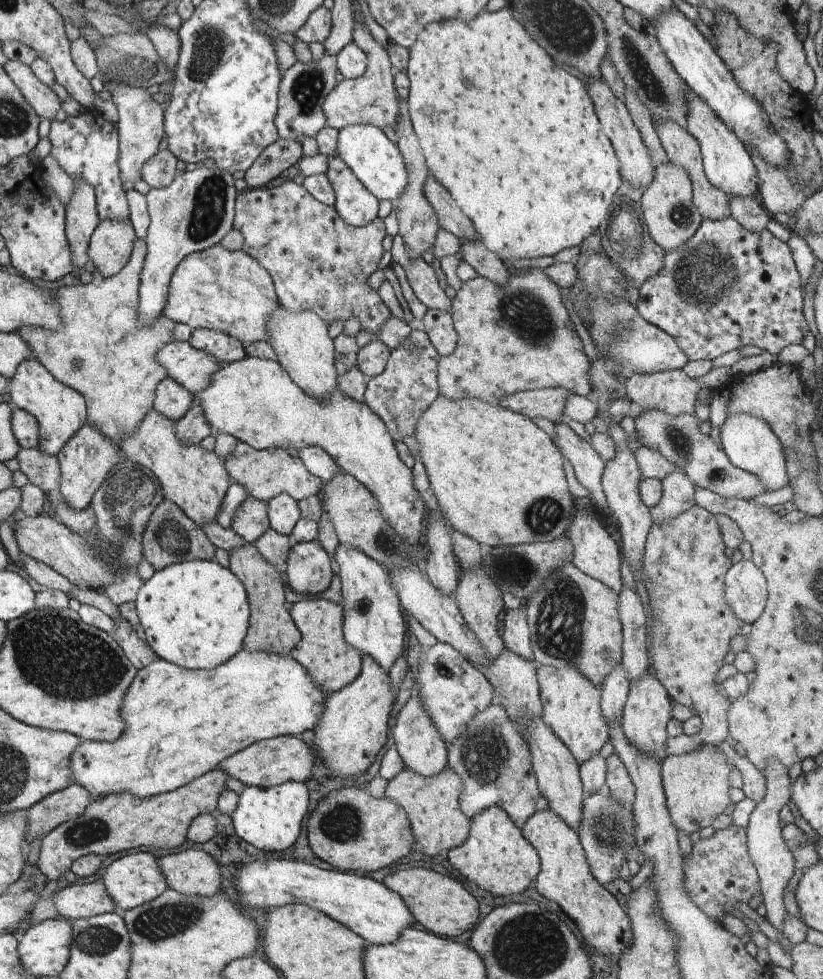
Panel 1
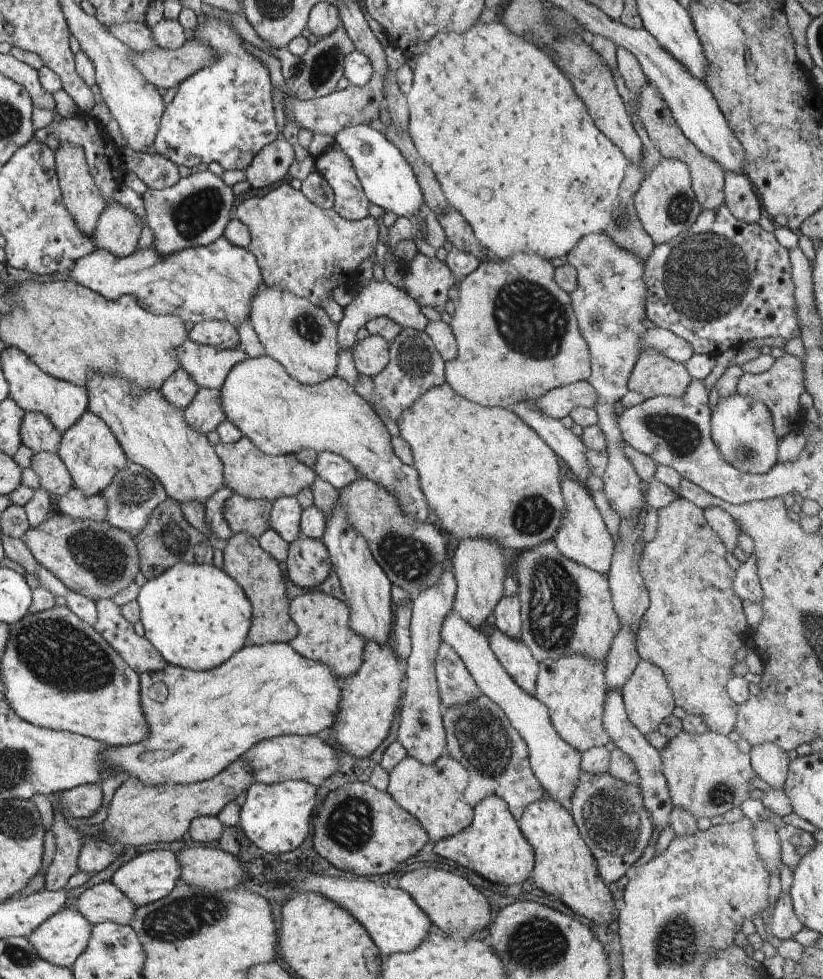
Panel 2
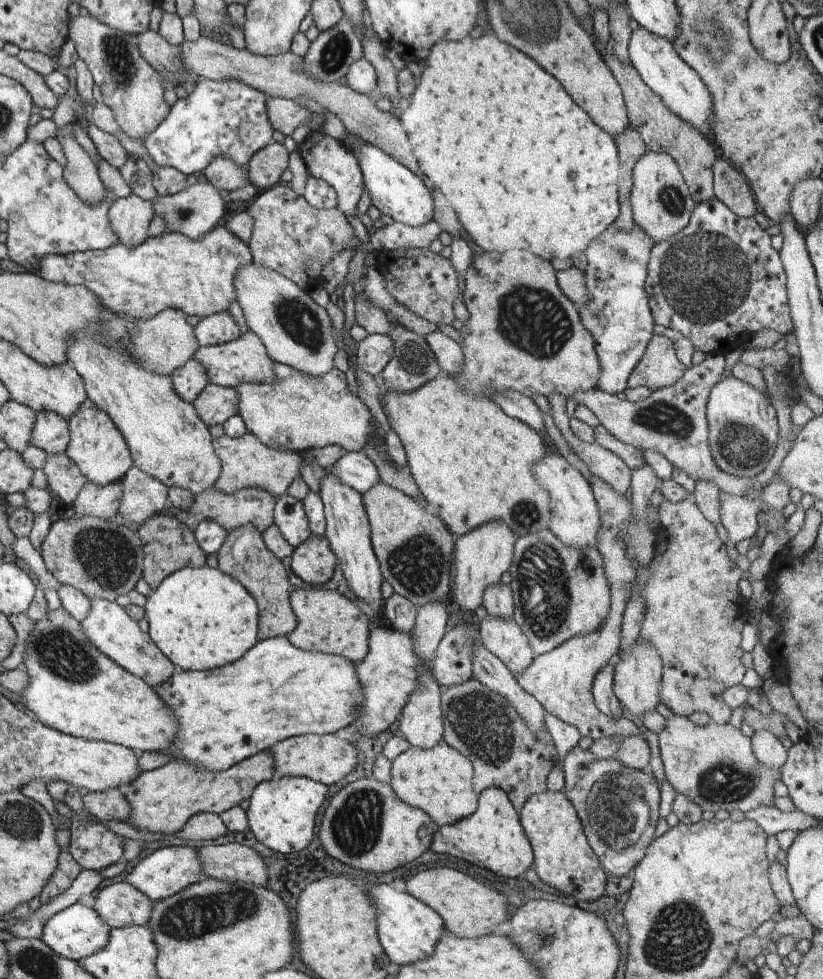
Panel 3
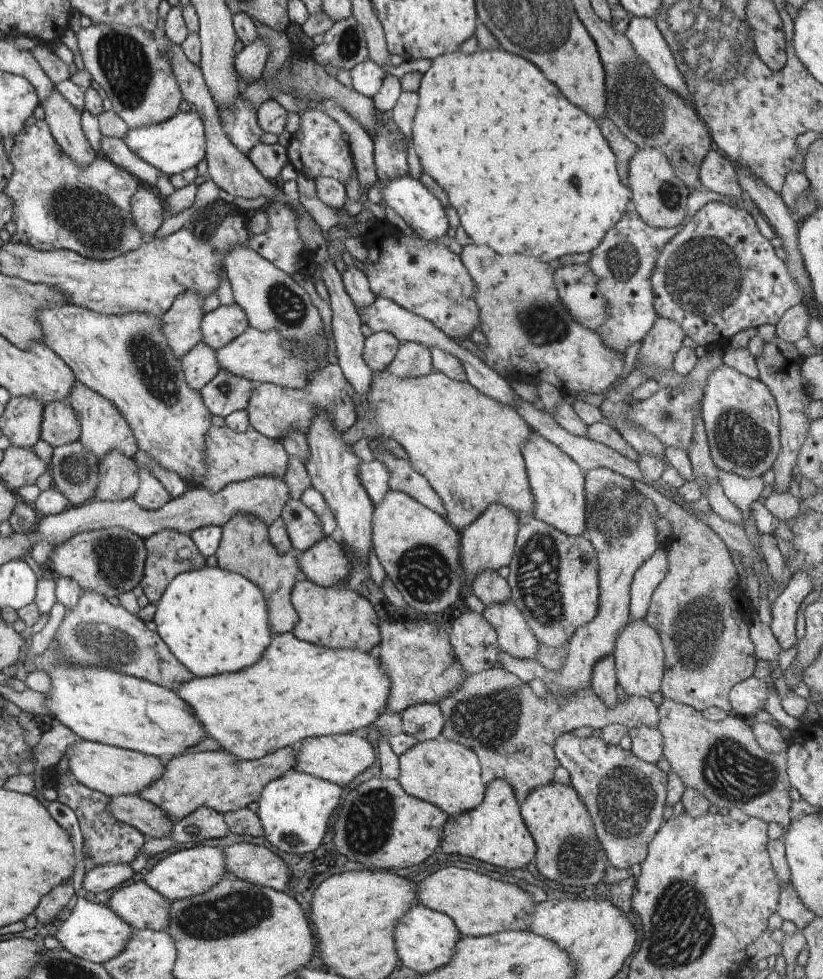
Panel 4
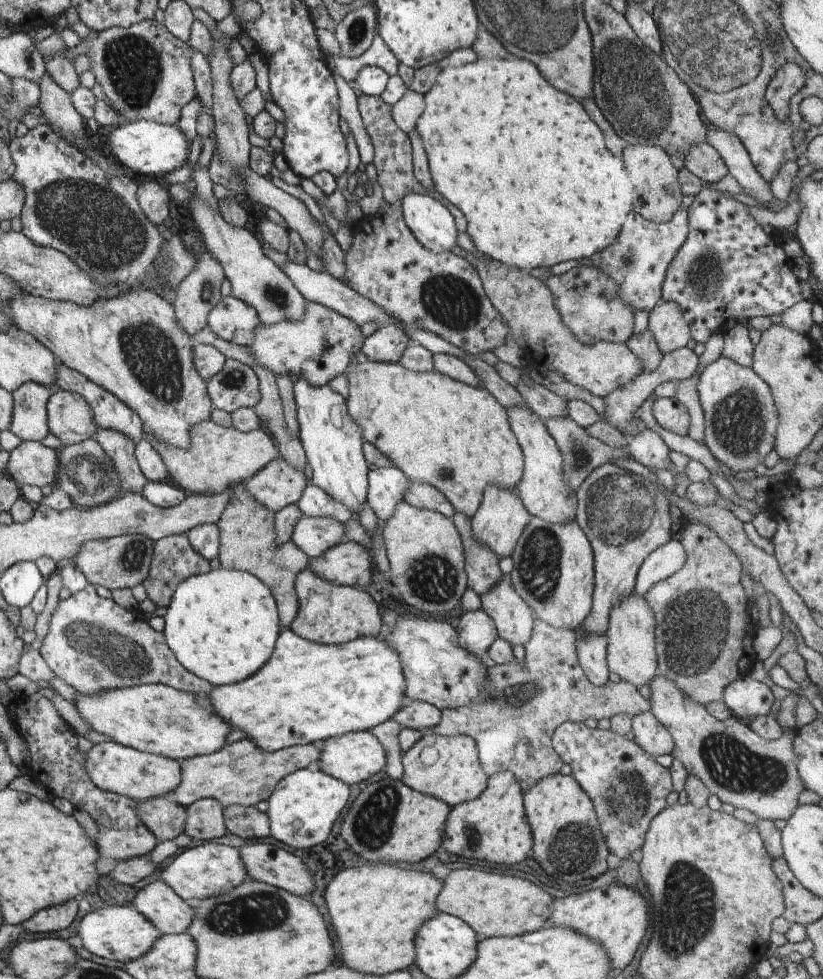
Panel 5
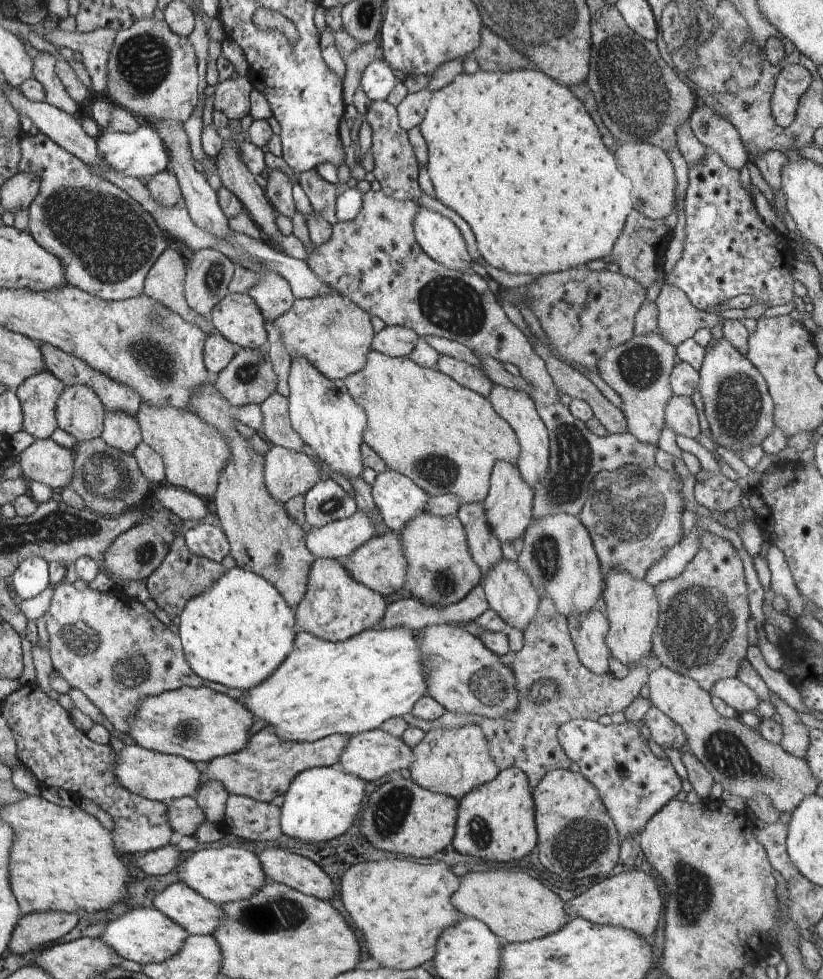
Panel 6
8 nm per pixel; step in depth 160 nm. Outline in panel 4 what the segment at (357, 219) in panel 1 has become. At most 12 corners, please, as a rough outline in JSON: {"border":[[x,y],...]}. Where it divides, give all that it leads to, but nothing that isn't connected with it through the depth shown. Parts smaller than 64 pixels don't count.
{"border":[[318,107],[287,147],[298,174],[345,186],[355,166],[342,127]]}

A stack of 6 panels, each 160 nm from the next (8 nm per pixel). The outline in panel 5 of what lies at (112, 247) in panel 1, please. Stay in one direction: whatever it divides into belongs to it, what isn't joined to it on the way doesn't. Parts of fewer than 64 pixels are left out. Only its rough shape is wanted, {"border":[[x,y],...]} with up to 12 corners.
{"border":[[158,178],[140,184],[139,205],[156,226],[170,210],[166,183]]}

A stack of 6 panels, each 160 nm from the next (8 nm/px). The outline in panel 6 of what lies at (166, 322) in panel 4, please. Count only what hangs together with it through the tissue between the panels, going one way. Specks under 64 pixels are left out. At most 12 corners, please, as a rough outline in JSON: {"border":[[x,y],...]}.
{"border":[[197,250],[185,276],[186,302],[199,315],[229,293],[235,263]]}

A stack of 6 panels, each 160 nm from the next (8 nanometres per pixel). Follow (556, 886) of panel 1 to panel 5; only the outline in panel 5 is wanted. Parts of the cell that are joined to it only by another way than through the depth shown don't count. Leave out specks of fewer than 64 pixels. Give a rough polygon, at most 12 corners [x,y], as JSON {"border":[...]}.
{"border":[[572,774],[523,794],[531,860],[564,882],[609,870],[593,802]]}

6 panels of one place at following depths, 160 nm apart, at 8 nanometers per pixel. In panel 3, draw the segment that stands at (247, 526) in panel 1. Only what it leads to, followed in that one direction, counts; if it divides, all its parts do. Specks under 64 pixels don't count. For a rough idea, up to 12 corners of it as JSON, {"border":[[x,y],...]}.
{"border":[[260,487],[198,493],[170,512],[192,530],[210,519],[263,533],[277,499]]}

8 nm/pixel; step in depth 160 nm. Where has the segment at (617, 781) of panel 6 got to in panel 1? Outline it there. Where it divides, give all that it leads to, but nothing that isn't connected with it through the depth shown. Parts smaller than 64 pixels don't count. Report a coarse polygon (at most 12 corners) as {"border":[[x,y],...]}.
{"border":[[609,792],[583,800],[579,839],[600,884],[636,847],[630,808]]}

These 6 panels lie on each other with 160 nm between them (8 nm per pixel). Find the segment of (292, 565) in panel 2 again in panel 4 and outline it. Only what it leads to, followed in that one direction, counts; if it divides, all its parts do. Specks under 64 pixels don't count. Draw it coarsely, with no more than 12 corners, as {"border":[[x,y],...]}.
{"border":[[329,536],[298,553],[299,570],[323,587],[342,587],[352,568]]}

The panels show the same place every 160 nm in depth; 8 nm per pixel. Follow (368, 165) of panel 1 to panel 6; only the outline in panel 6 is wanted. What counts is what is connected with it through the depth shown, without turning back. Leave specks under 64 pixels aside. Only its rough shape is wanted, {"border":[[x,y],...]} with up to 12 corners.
{"border":[[421,206],[412,226],[418,244],[445,267],[474,260],[451,219]]}

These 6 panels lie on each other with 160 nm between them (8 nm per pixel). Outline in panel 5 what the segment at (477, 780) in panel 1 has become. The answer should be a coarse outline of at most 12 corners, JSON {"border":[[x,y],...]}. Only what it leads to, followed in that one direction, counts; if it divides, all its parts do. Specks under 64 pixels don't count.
{"border":[[536,618],[481,703],[423,736],[468,735],[523,794],[565,762],[566,721],[651,710],[631,682],[593,685],[576,632]]}

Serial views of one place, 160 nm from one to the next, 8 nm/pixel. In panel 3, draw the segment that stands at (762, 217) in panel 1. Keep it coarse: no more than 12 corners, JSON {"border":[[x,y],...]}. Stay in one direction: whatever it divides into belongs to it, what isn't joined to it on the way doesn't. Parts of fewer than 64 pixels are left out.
{"border":[[719,154],[714,198],[741,217],[759,208],[746,176]]}

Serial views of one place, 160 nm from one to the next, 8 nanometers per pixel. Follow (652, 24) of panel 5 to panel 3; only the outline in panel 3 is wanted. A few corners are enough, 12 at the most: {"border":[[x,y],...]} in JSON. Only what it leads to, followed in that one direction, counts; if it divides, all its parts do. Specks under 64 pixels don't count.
{"border":[[639,27],[629,60],[674,114],[712,136],[712,97],[672,41]]}

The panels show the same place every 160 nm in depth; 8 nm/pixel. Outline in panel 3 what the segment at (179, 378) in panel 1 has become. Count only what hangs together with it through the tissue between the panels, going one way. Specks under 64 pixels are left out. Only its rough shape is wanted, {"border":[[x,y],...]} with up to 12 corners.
{"border":[[248,330],[221,345],[201,345],[196,359],[210,383],[270,383],[273,361]]}

